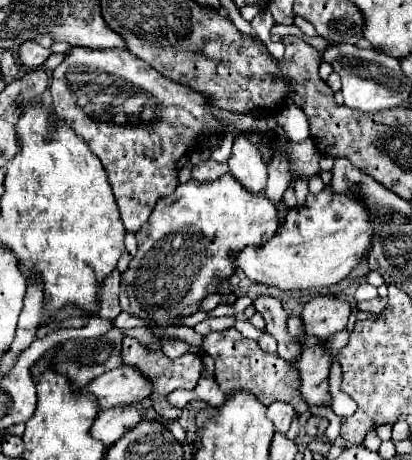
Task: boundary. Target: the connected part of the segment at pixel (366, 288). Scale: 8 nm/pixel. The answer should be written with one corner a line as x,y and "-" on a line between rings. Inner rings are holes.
361,283
357,293
355,293
357,301
369,301
369,299
375,299
375,297
377,297
377,289
373,285
369,285
369,283

